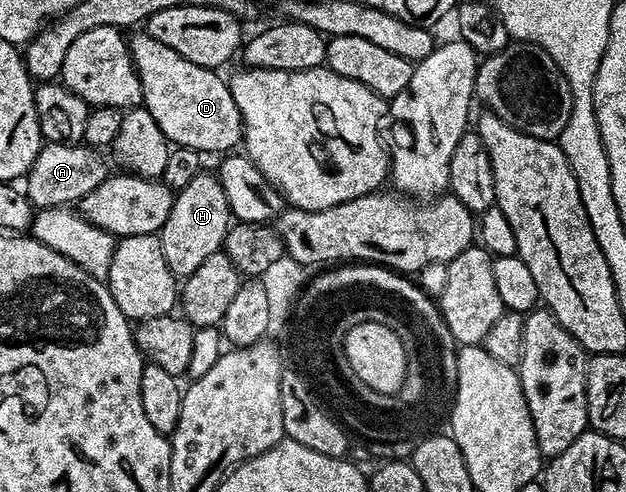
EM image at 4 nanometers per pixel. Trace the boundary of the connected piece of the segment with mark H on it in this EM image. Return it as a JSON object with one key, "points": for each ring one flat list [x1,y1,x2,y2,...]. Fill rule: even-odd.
{"points":[[200,170,183,188,175,192,173,210,165,218,165,226,158,232,161,250,165,250,165,262,176,278,186,278,209,258,209,254,220,251,223,239,233,223,229,198,221,186,218,175]]}

